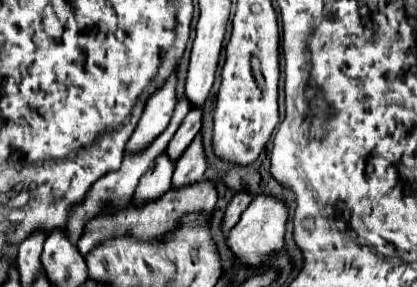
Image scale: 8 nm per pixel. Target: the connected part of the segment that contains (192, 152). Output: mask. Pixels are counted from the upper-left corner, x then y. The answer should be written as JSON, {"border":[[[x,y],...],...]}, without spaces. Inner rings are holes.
{"border":[[[197,134],[191,146],[183,152],[183,158],[179,158],[173,174],[173,186],[183,186],[183,184],[193,184],[203,178],[207,170],[207,156],[203,148],[203,136]]]}

